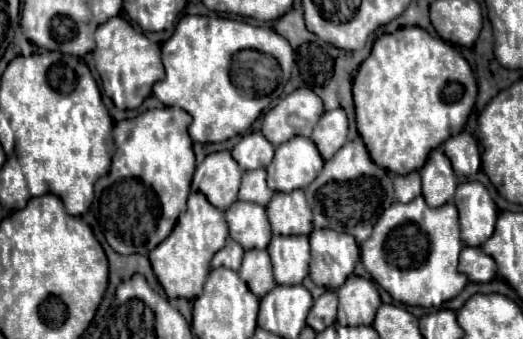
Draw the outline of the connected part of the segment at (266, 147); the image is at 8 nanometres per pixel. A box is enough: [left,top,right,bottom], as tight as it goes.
[231,132,275,170]

